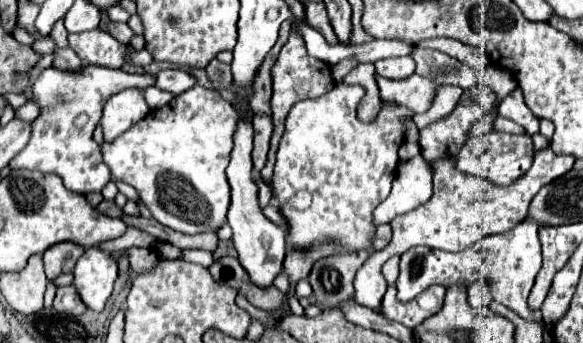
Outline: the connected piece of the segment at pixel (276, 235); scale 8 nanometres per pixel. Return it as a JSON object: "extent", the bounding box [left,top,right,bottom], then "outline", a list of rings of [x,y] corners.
{"extent":[227,115,287,287],"outline":[[[241,115],[239,129],[235,133],[235,149],[231,153],[231,163],[227,167],[227,179],[231,185],[231,209],[229,209],[227,221],[233,229],[233,245],[239,253],[239,261],[247,269],[251,281],[257,285],[269,287],[273,285],[273,279],[283,269],[283,259],[287,253],[287,245],[285,245],[287,231],[271,223],[263,215],[257,203],[257,185],[253,183],[253,177],[251,177],[251,169],[253,169],[251,151],[253,151],[253,127]]]}

